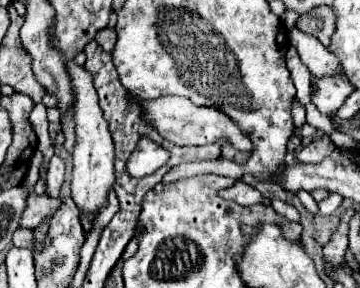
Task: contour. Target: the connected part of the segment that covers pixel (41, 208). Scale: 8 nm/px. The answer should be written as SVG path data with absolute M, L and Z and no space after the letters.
M45 193L43 195L29 195L27 199L27 209L23 213L21 219L21 227L39 227L43 219L55 215L55 211L59 211L59 205L63 205L63 199L51 199Z

